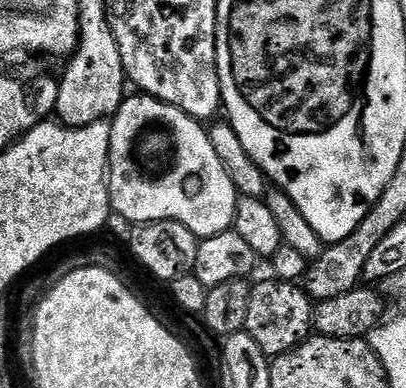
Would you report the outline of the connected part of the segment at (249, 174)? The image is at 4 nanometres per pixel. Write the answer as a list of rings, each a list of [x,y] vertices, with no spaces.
[[[216,122],[214,124],[216,127],[214,128],[212,126],[209,134],[213,141],[213,150],[216,151],[217,157],[221,157],[221,165],[225,165],[225,169],[233,181],[236,192],[238,192],[240,196],[263,197],[264,202],[269,206],[269,209],[272,210],[277,225],[280,226],[284,244],[293,249],[297,249],[297,251],[304,254],[309,261],[319,259],[325,246],[319,234],[309,225],[305,217],[301,215],[300,210],[297,209],[296,203],[292,201],[285,192],[276,187],[269,188],[267,176],[264,175],[262,169],[255,164],[253,157],[249,157],[245,145],[241,145],[241,137],[237,137],[237,133],[231,127],[230,122],[222,122],[223,123]]]

